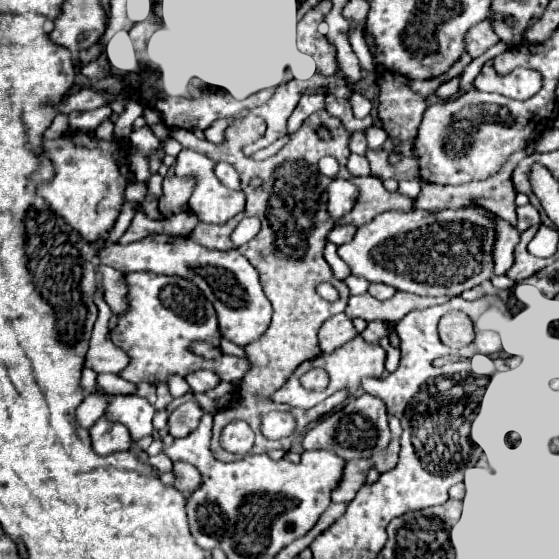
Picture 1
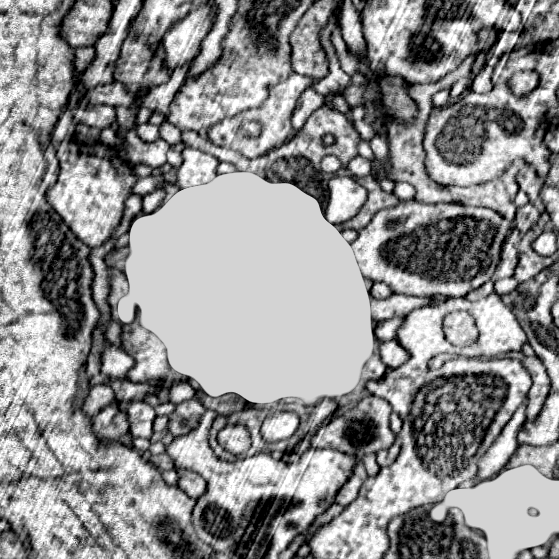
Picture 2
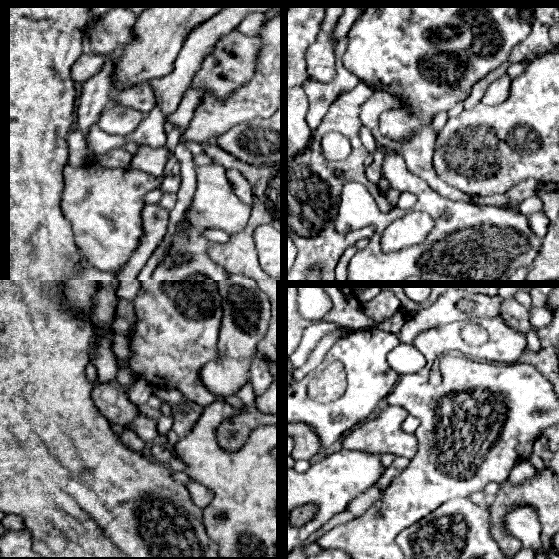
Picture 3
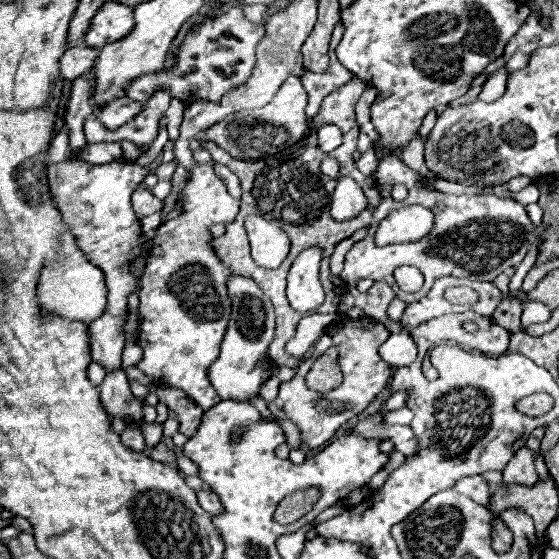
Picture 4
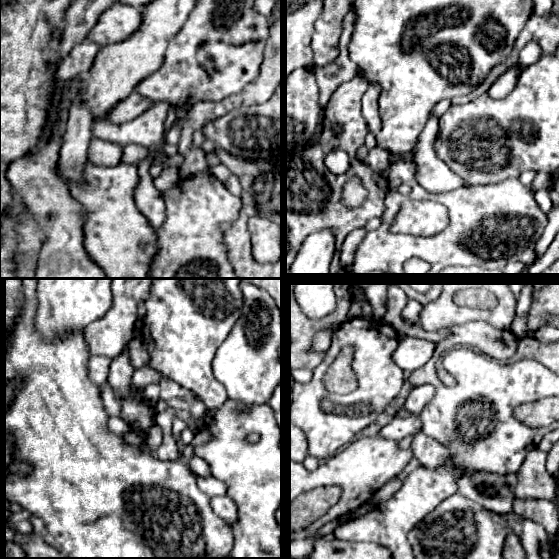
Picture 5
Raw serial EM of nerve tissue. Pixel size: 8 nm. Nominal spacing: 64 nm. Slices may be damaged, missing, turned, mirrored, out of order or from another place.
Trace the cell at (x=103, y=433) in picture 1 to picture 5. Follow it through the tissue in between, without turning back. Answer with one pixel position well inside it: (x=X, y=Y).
(x=122, y=370)

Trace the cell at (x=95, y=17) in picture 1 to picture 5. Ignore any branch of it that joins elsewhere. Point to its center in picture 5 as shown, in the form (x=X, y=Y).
(x=116, y=27)

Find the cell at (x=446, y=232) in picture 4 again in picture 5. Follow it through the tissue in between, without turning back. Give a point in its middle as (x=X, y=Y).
(x=492, y=226)

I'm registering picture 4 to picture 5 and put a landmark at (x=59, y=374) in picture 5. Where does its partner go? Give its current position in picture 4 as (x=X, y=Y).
(x=54, y=376)

